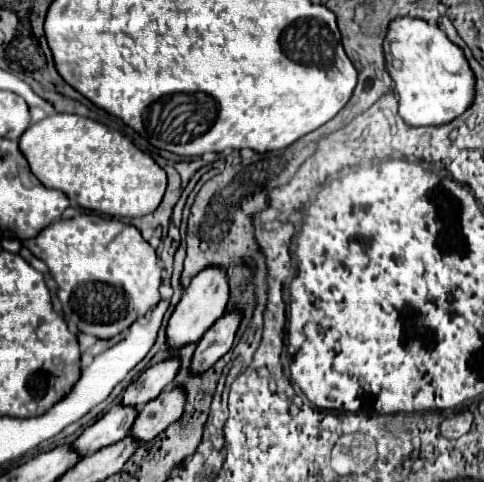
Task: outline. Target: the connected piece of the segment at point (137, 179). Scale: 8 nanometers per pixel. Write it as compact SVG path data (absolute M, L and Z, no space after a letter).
M52 114L32 124L20 138L20 150L26 156L32 174L46 186L62 190L74 204L102 216L140 218L152 214L166 192L166 172L126 136L76 114Z

